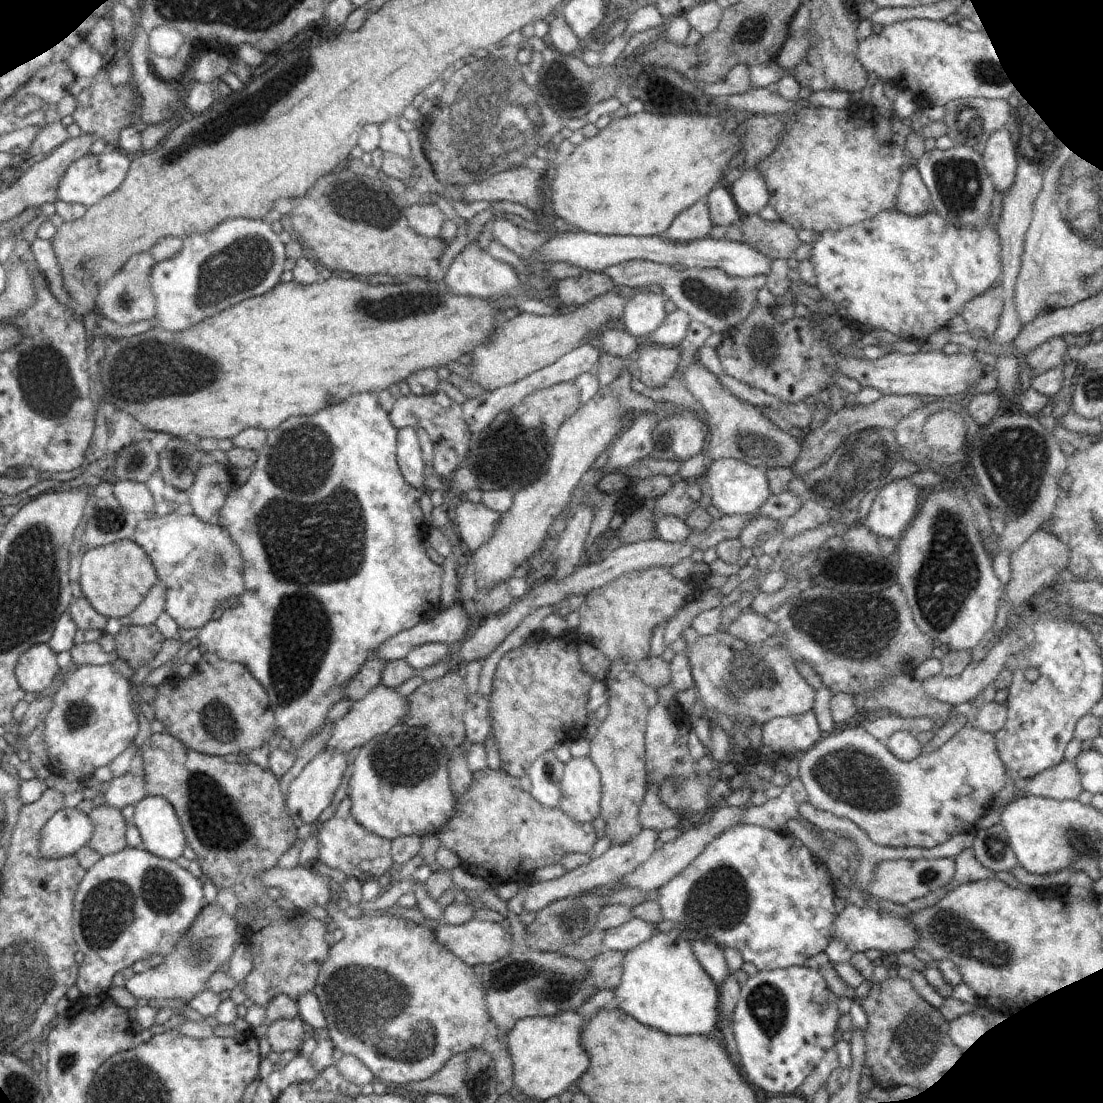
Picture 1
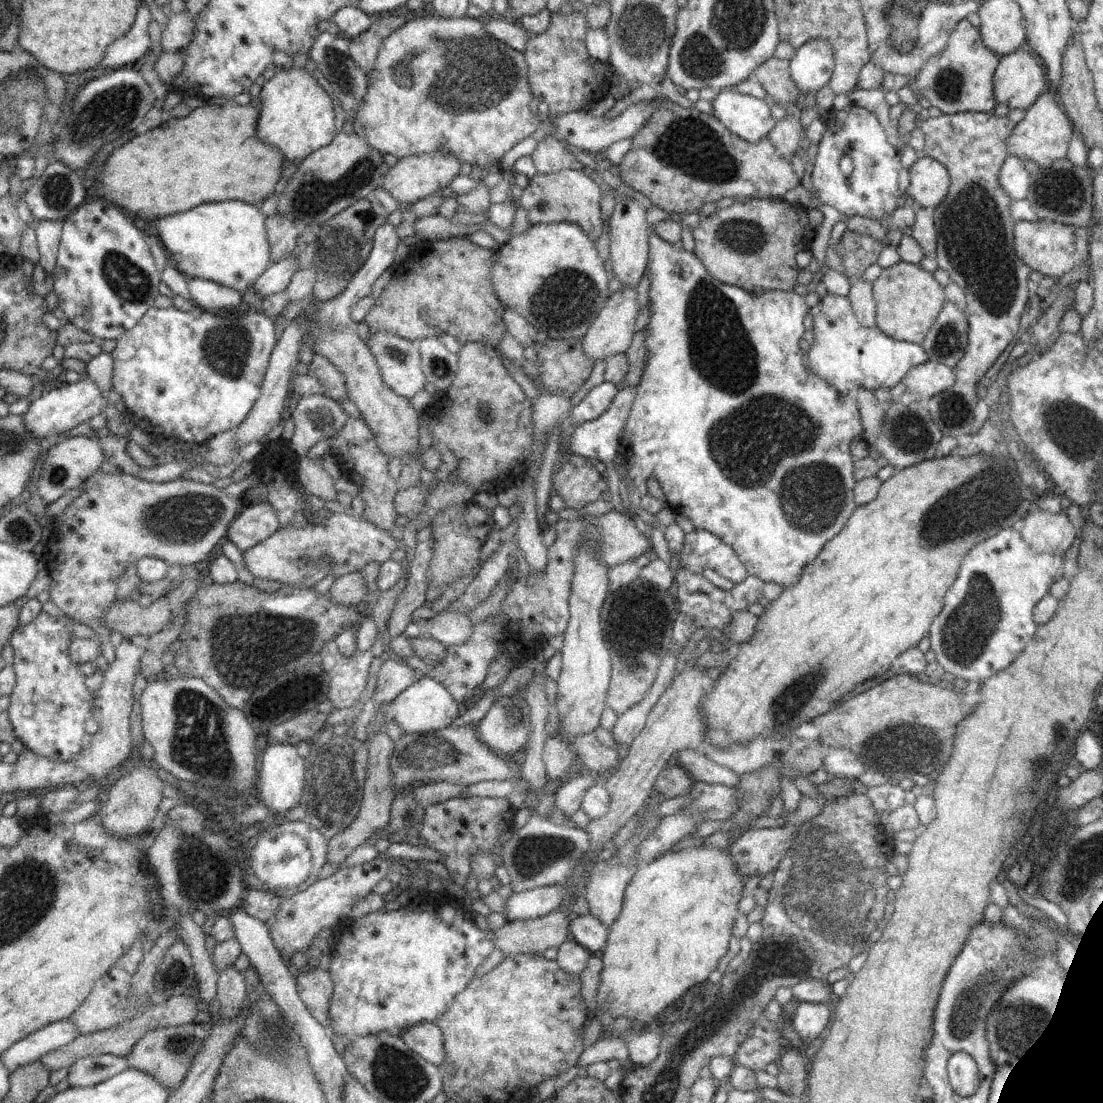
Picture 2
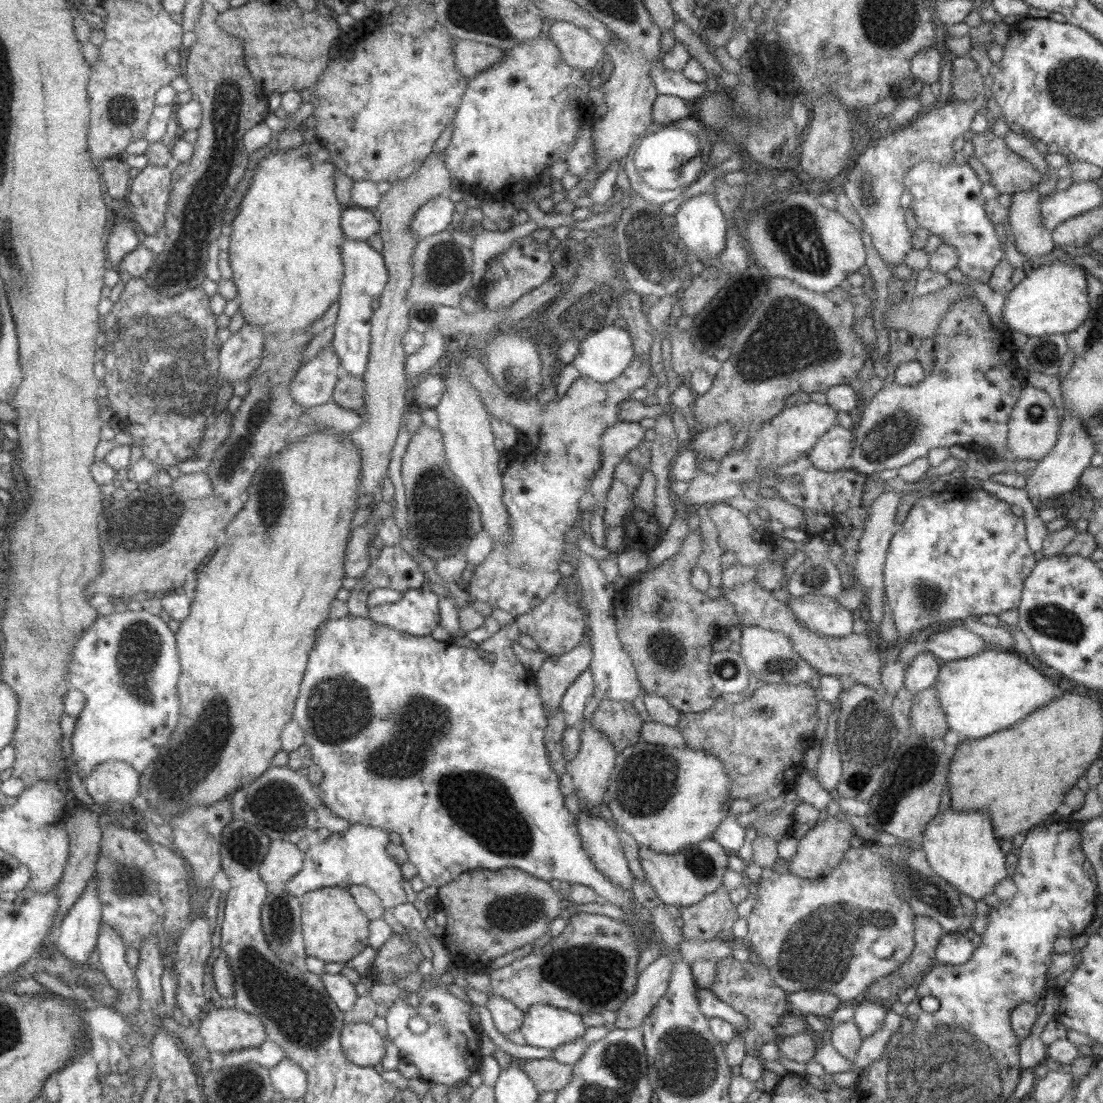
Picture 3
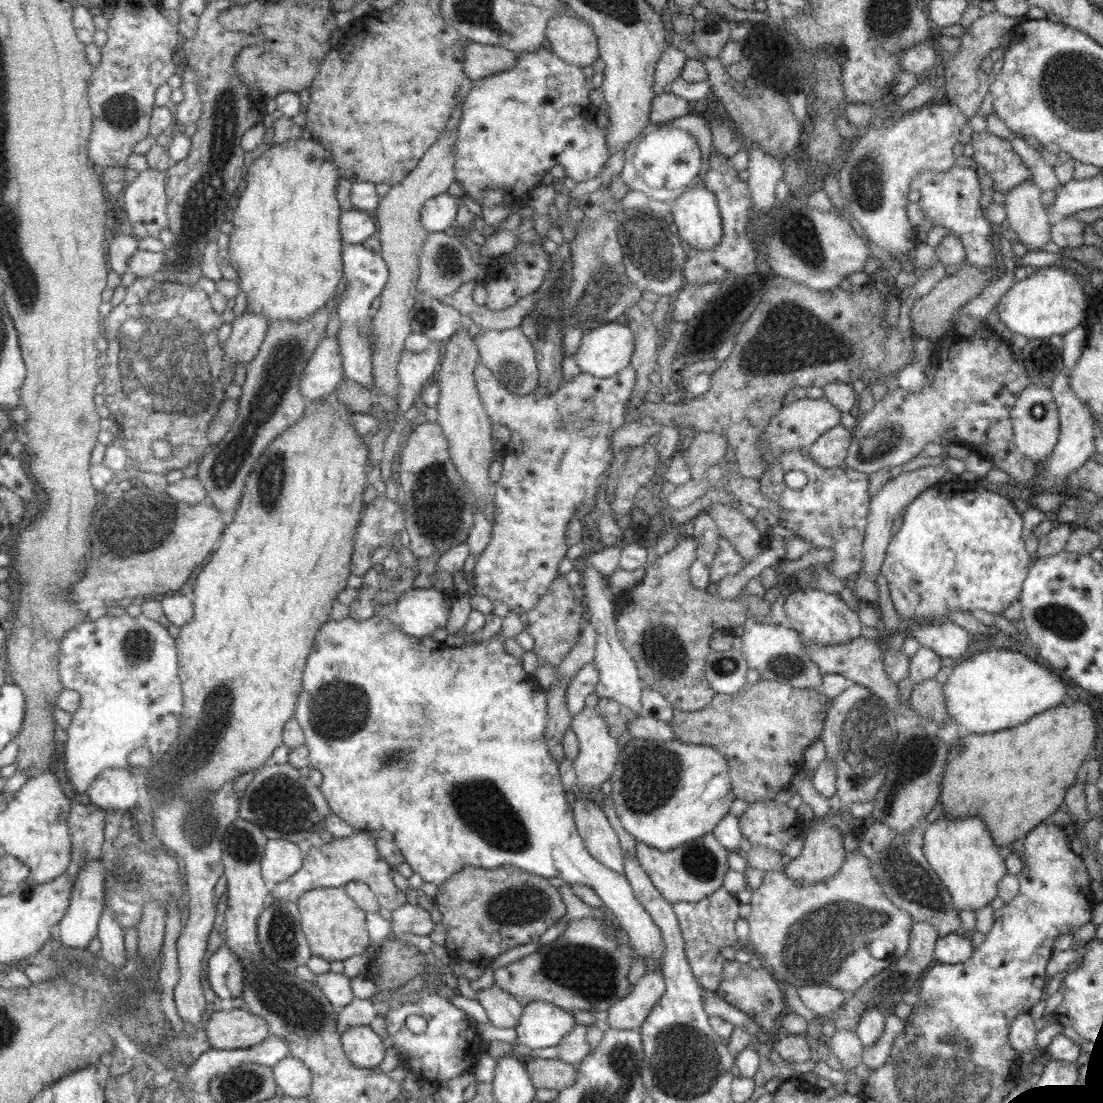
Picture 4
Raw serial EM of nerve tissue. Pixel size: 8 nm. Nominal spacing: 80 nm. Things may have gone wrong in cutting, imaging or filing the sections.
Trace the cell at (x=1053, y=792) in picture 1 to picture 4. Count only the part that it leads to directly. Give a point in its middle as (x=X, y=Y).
(x=1026, y=218)

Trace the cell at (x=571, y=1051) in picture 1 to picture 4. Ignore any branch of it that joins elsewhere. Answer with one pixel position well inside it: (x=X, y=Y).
(x=960, y=852)

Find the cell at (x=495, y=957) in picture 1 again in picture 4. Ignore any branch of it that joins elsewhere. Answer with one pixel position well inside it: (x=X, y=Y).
(x=823, y=853)

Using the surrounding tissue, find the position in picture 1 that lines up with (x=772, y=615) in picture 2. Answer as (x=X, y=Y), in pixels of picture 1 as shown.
(x=398, y=382)

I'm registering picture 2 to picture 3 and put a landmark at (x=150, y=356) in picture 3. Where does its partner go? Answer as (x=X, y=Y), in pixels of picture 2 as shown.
(x=836, y=896)

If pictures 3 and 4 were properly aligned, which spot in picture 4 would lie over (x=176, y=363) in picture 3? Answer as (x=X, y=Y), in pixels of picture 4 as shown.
(x=176, y=363)

